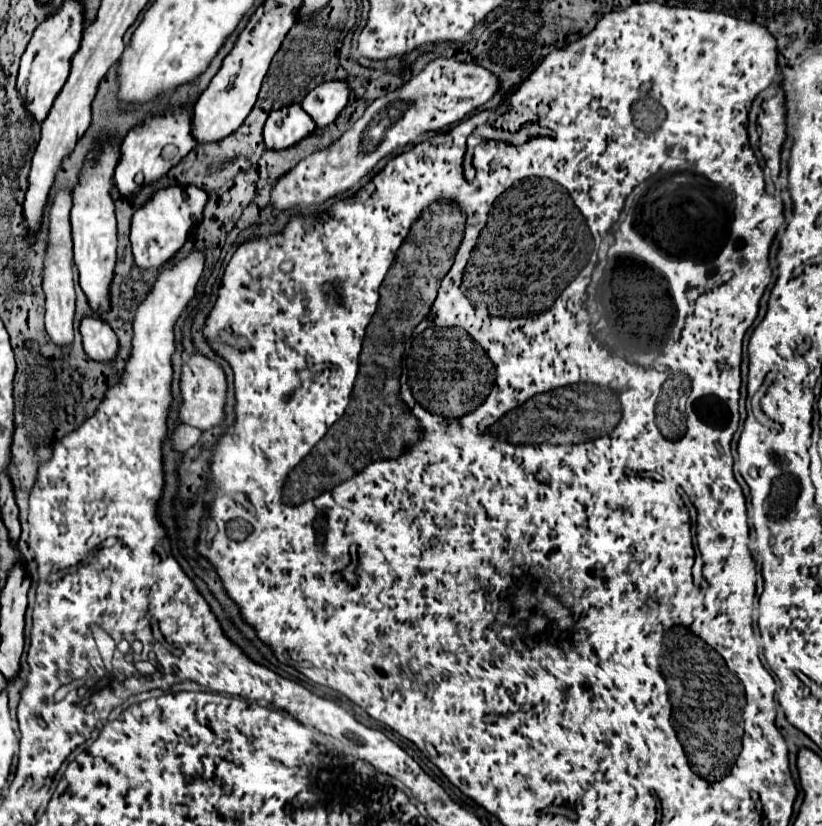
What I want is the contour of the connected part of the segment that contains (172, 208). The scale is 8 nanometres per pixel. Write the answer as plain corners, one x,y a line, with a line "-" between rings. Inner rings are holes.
171,185
153,193
149,201
133,215
131,243
135,265
143,269
155,269
169,261
183,247
191,229
201,221
205,203
207,193
195,185

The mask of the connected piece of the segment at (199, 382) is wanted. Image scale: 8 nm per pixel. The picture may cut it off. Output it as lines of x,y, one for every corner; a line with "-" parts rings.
191,355
189,361
183,363
181,377
179,377
179,391
181,391
181,407
179,407
179,421
197,429
211,429
223,421
223,405
225,405
225,391
227,381
223,369
201,355

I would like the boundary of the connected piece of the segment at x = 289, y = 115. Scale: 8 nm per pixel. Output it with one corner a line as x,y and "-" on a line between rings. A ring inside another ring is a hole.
287,105
271,111
265,123
265,145
269,149
287,149
309,137
315,131
315,121
301,109
301,105

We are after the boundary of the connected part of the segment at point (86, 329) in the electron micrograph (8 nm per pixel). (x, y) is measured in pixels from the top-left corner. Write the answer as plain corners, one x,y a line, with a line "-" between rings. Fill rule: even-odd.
85,315
81,319
79,331
83,337
83,347
91,359
103,361
103,363
109,363
111,359
115,359
119,343
115,339
115,333
111,331
111,327
107,327
105,321
101,321
95,315

